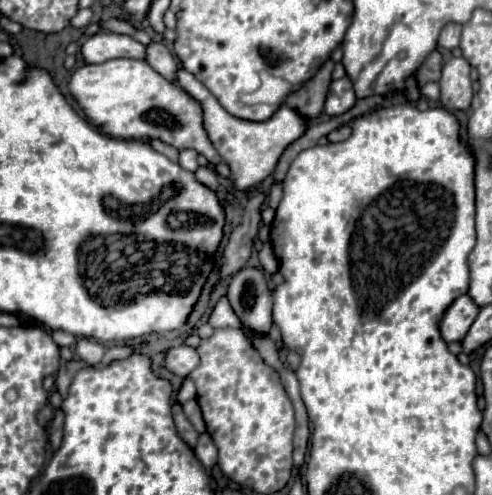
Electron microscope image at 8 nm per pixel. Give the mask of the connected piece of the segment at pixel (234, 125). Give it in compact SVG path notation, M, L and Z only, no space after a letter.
M182 68L178 70L178 84L186 94L190 94L194 100L200 102L202 118L204 118L204 130L206 130L212 146L218 150L218 154L230 166L232 180L234 180L234 186L238 190L248 190L250 186L256 186L262 180L266 180L274 172L276 162L282 156L282 152L294 140L298 140L306 132L306 128L310 124L308 118L302 118L302 114L298 114L298 110L294 110L294 108L290 108L286 104L282 104L274 112L274 116L264 120L264 122L252 122L252 120L236 118L236 116L228 114L218 104L218 100L210 94L210 90L198 78L194 78L194 74L190 74L190 72L182 70Z

